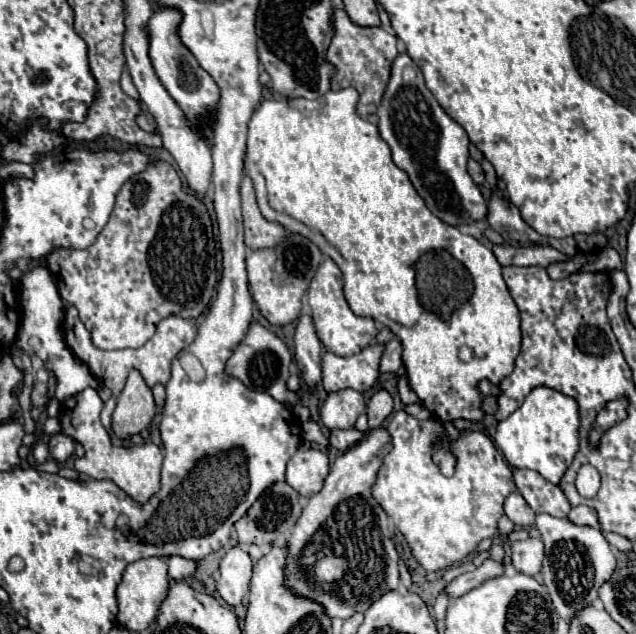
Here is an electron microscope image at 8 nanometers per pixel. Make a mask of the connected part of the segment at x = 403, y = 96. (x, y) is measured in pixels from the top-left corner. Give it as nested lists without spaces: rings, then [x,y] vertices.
[[[398,54],[398,58],[392,64],[392,76],[390,82],[386,86],[386,96],[382,98],[382,104],[378,108],[378,130],[380,136],[384,132],[384,140],[388,142],[388,146],[392,148],[392,158],[394,164],[400,166],[412,180],[416,192],[422,196],[422,200],[426,202],[426,206],[430,208],[432,214],[436,214],[440,220],[452,224],[452,226],[460,226],[460,224],[468,224],[470,220],[484,220],[486,216],[486,200],[482,198],[478,186],[472,182],[470,174],[466,172],[466,162],[468,162],[468,134],[464,132],[464,128],[454,122],[438,104],[438,100],[432,96],[432,92],[426,88],[422,74],[416,76],[414,84],[404,84],[402,82],[402,68],[412,64],[408,54]]]

